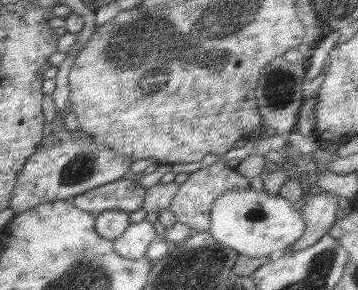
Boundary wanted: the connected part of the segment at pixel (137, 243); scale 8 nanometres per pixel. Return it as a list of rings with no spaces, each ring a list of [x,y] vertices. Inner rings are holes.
[[[144,220],[132,223],[113,241],[114,251],[125,258],[142,258],[146,255],[148,245],[156,238],[158,235],[152,222]]]

